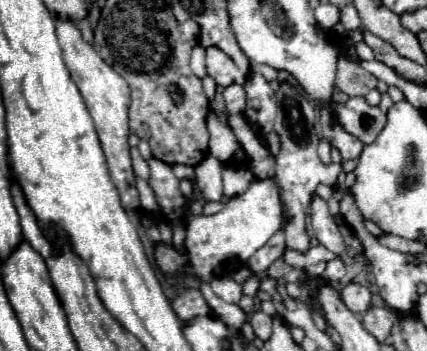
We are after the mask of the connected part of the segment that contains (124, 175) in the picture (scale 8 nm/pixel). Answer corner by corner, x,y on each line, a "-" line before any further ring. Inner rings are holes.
58,19
56,21
56,37
58,37
58,45
62,49
62,59
66,69
72,75
72,81
76,83
88,113
96,125
96,133
100,137
102,149
106,153
106,161
110,167
110,177
112,183
116,185
116,189
120,191
120,199
122,199
122,207
128,213
134,213
140,207
138,201
138,191
134,187
134,173
132,173
132,161
130,161
130,147
128,138
130,135
130,127
128,124
128,105
130,105
130,91
128,91
128,83
124,81
124,77
120,77
112,67
108,67
100,55
94,51
92,45
84,43
80,39
80,31
76,27
74,21
64,21

